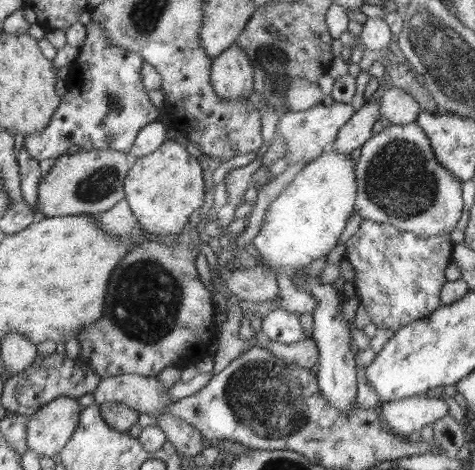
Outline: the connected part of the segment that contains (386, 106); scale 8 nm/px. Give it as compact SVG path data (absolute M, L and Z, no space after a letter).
M391 85L379 99L381 118L387 118L394 124L410 124L416 122L421 111L416 99L408 92Z

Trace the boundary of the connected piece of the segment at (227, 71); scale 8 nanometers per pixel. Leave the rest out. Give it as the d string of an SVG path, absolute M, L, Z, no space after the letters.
M236 44L211 60L211 80L216 95L226 101L249 100L254 92L254 67Z

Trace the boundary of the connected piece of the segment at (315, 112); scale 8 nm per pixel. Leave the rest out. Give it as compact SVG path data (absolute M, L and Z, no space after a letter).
M334 101L329 106L322 102L308 110L284 113L278 121L277 131L284 138L284 142L288 146L288 152L281 160L286 158L289 164L287 166L290 166L297 162L309 163L311 160L318 158L323 153L324 146L337 137L338 131L348 122L354 111L355 109L351 104Z

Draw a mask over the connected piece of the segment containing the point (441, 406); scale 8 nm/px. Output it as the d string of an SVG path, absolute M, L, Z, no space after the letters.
M426 394L381 403L380 408L382 408L380 418L383 420L384 426L396 436L404 439L410 438L412 432L420 431L449 415L448 405L441 398L430 398Z

